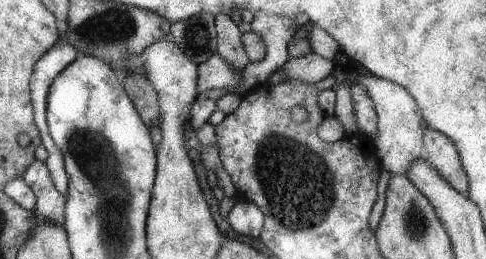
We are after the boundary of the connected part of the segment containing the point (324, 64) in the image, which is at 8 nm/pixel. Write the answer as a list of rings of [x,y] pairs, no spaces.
[[[311,51],[301,58],[290,58],[280,68],[285,70],[285,78],[288,80],[314,84],[331,74],[334,70],[334,64],[331,60],[318,56]]]

